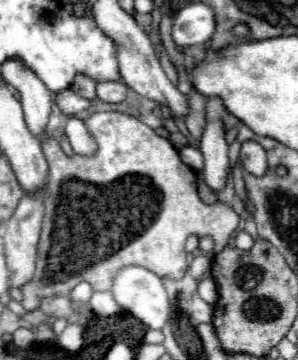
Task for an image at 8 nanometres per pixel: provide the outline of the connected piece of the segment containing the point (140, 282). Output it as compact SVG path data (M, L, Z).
M126 266L116 272L110 288L114 300L148 328L164 328L170 316L170 302L162 278L140 266Z

